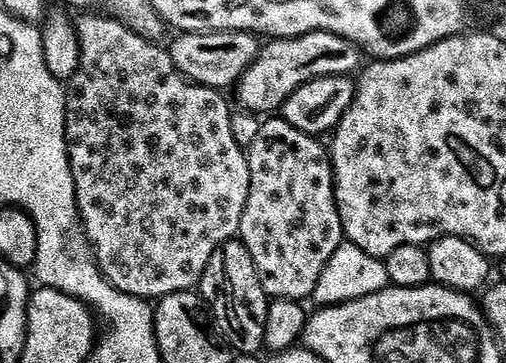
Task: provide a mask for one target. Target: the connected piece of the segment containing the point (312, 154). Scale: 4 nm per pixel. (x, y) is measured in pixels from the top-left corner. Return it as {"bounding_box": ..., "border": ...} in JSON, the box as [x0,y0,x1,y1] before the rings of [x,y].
{"bounding_box":[237,115,345,302],"border":[[[275,115],[260,124],[257,139],[246,150],[251,182],[237,237],[249,255],[253,255],[261,287],[271,299],[306,302],[314,298],[321,271],[325,271],[329,259],[333,259],[345,241],[341,215],[335,202],[335,171],[331,154],[328,146],[321,142],[318,136],[302,133],[283,120],[282,116]]]}

